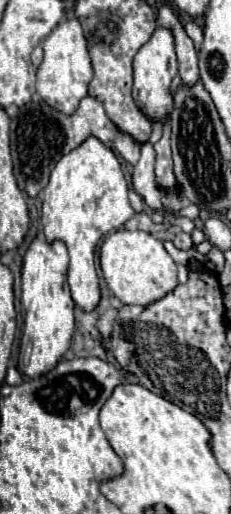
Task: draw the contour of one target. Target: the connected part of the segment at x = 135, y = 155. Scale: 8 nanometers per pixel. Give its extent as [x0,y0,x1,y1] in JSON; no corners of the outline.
[112,133,140,165]

